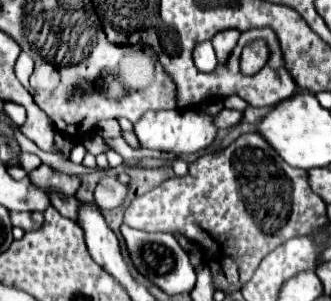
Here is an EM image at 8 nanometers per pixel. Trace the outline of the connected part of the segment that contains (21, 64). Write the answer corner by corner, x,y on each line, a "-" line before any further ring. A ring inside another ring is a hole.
22,53
22,55
18,57
18,61
16,61
16,77
18,77
20,83
24,83
24,87
26,87
30,93
34,93
34,89
30,87
32,69
34,69
34,61
32,61
26,53

